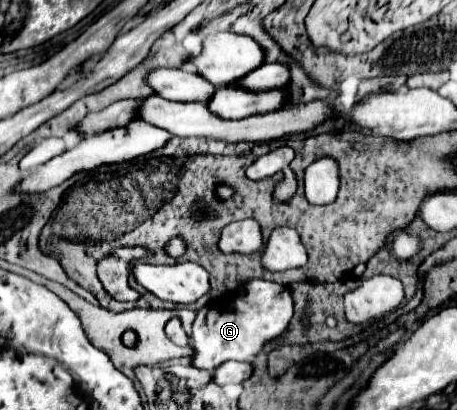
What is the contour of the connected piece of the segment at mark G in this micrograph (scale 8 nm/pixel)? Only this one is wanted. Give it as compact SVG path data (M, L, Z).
M251 279L239 285L239 291L225 303L211 307L205 305L197 311L191 345L193 345L193 365L197 369L213 371L225 361L251 361L267 341L279 337L293 317L293 299L287 287L263 279Z

